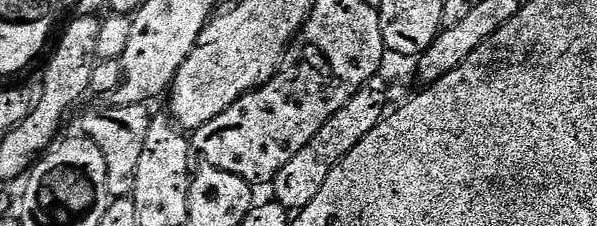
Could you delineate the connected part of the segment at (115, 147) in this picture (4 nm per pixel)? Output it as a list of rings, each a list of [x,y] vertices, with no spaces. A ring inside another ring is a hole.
[[[110,102],[106,108],[89,108],[81,116],[80,135],[87,137],[91,142],[95,142],[95,146],[99,146],[99,150],[103,152],[103,158],[107,164],[107,186],[110,193],[116,194],[118,197],[128,197],[133,191],[135,170],[139,164],[139,154],[142,153],[143,142],[147,138],[151,119],[151,112],[148,112],[147,109],[148,107],[145,104]]]

